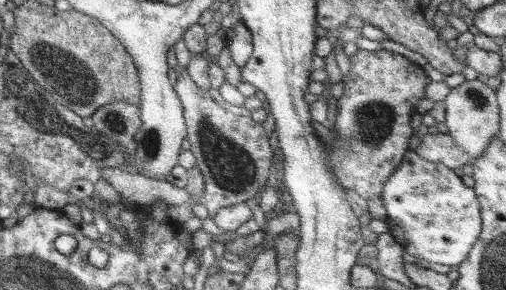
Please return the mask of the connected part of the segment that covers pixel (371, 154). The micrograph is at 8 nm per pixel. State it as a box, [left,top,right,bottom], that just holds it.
[317,49,431,221]

